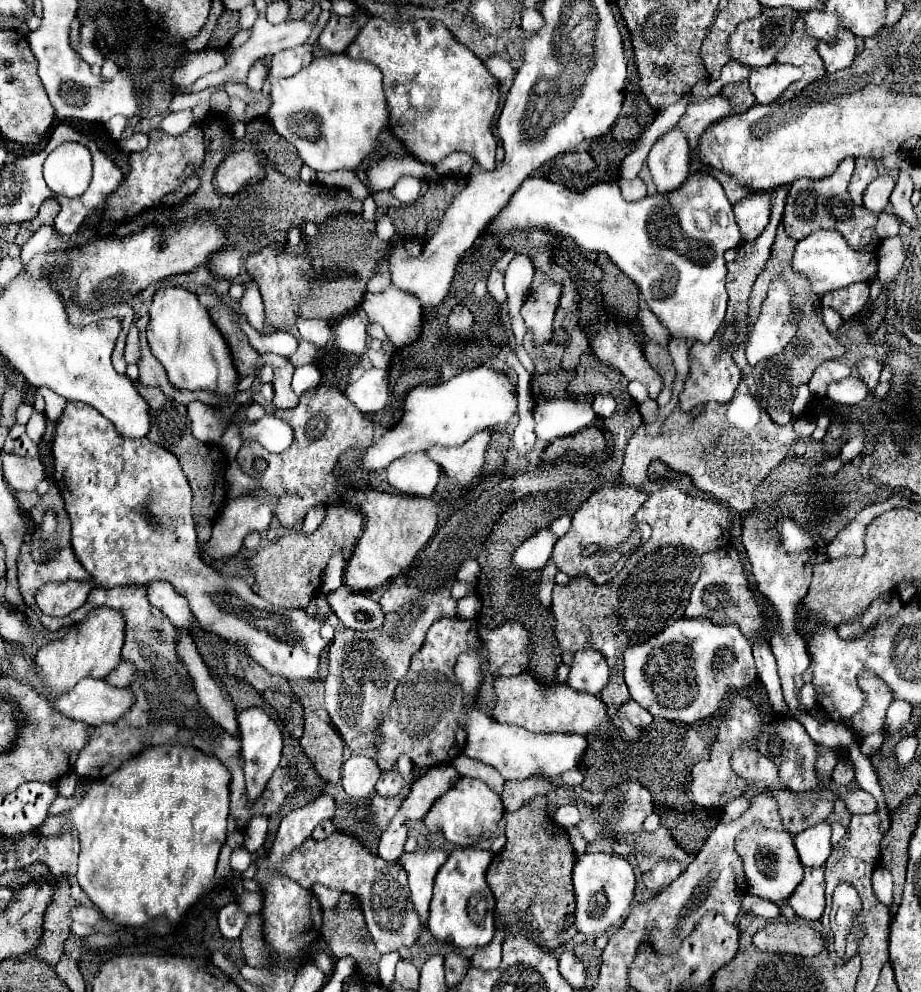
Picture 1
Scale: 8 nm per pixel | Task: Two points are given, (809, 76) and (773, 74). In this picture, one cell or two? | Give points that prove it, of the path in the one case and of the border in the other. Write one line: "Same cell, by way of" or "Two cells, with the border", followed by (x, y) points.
Two cells, with the border (777, 62), (795, 65), (803, 72), (802, 78), (797, 80), (778, 101)

